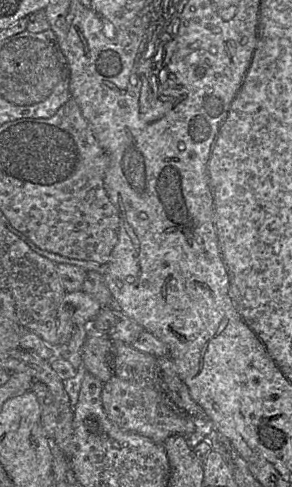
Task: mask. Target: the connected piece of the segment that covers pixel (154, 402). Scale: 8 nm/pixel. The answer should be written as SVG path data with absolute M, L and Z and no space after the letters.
M115 374L104 383L101 400L108 418L121 429L138 433L159 444L163 444L172 435L181 435L188 439L200 427L198 421L181 411L154 387L124 380Z

